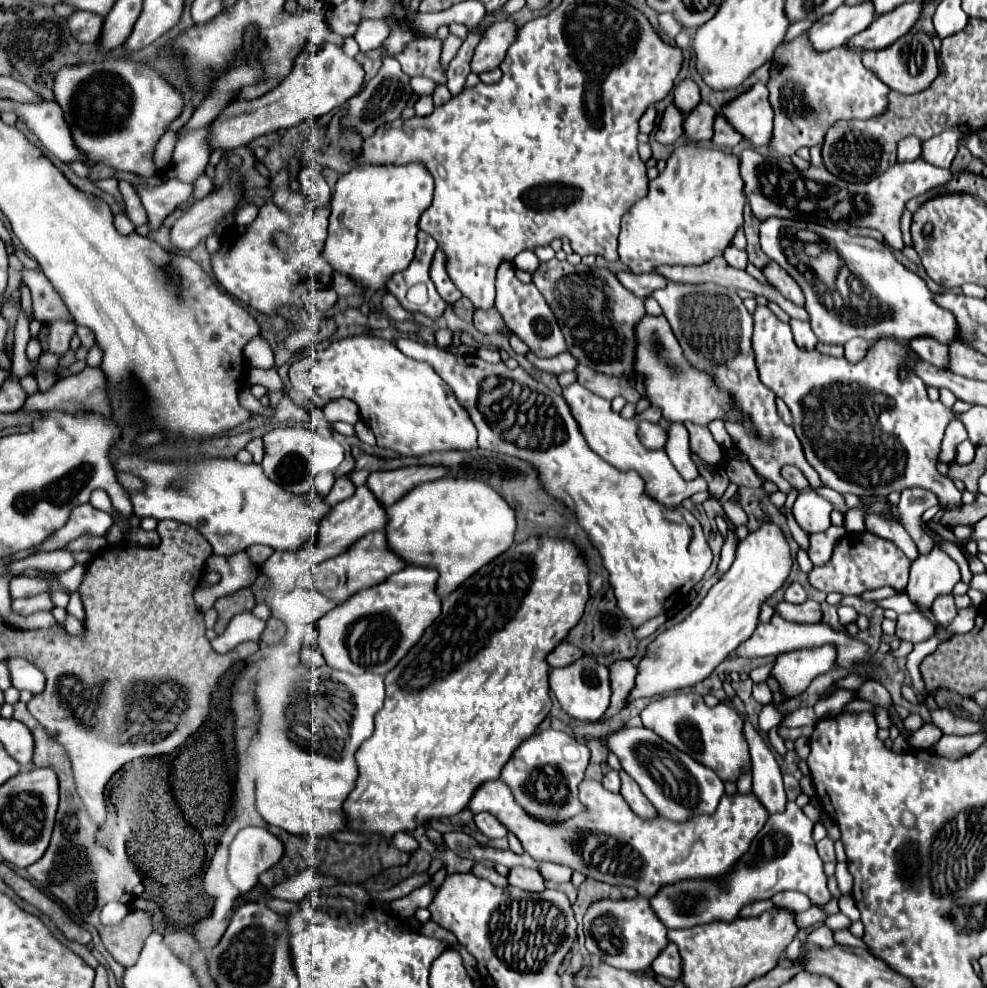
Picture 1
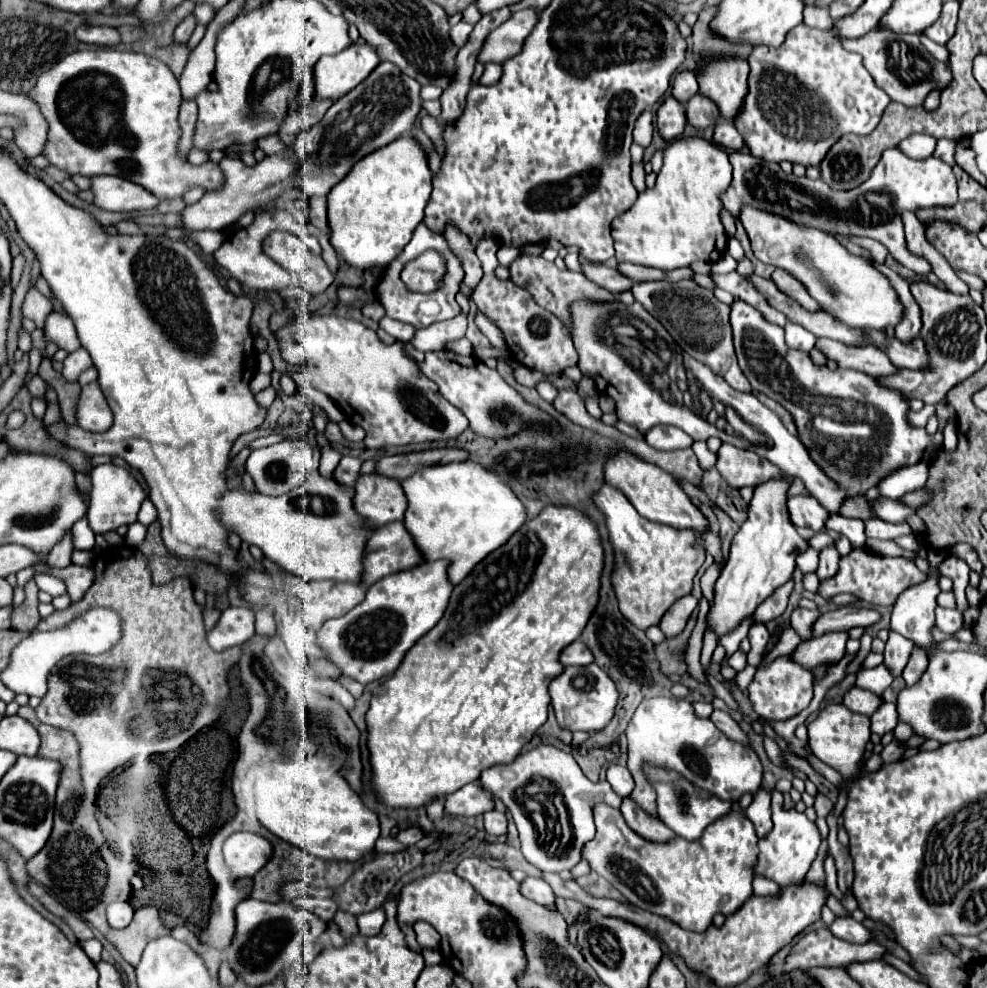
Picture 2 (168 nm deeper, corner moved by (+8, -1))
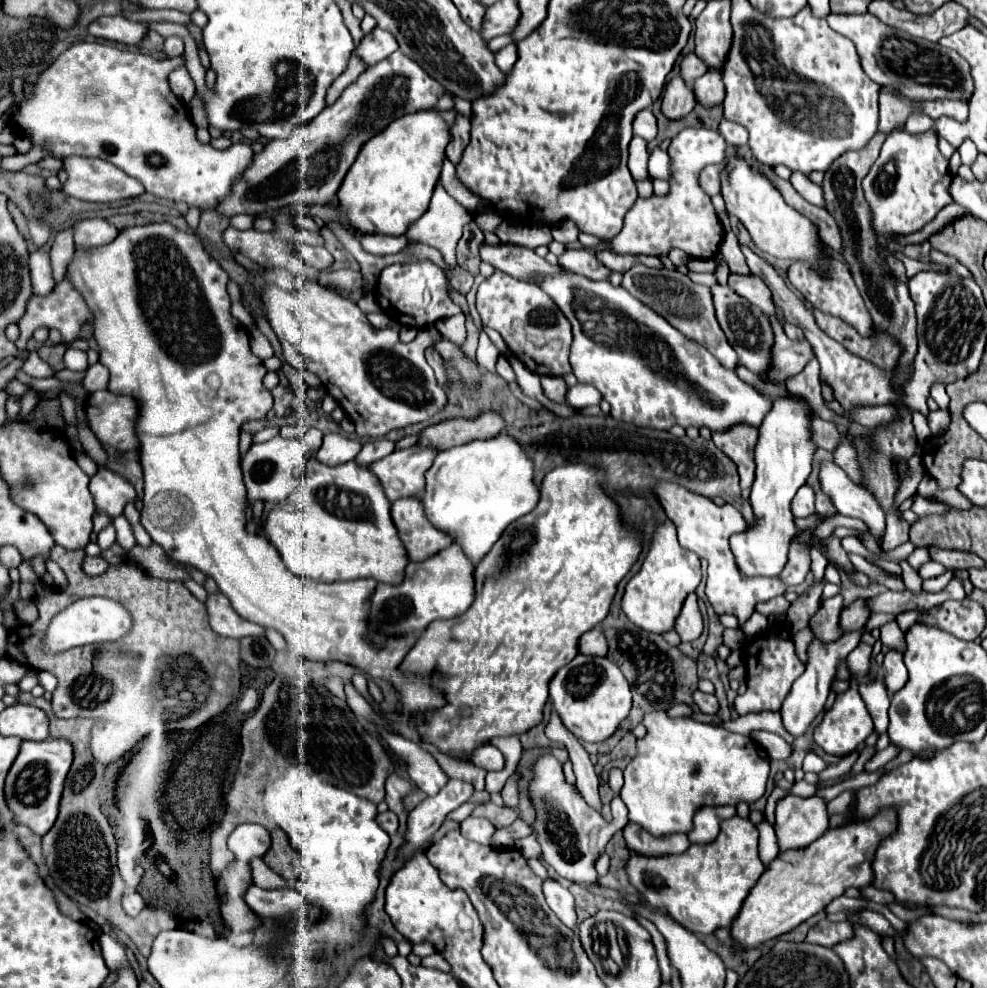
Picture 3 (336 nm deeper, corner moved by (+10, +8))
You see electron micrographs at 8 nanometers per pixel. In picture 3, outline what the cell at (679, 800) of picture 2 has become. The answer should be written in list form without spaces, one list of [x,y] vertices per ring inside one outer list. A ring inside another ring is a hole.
[[[732,806],[700,808],[700,812],[696,812],[694,830],[688,834],[688,838],[692,840],[692,844],[710,844],[716,840],[718,832],[720,832],[720,824],[732,816],[736,816],[736,808],[732,808]]]

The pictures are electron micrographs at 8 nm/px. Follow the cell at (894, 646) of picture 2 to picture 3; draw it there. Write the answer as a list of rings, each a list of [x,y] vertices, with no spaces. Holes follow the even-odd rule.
[[[888,652],[886,654],[884,664],[882,664],[882,676],[884,676],[884,684],[886,684],[886,690],[890,696],[906,684],[908,670],[904,666],[900,652]]]

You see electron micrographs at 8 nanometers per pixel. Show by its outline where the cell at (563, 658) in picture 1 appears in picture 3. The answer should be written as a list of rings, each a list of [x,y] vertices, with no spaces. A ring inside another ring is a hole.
[[[596,626],[596,628],[588,630],[586,634],[582,634],[580,652],[582,654],[590,654],[590,656],[606,656],[608,642],[606,642],[606,636],[602,634],[600,626]]]

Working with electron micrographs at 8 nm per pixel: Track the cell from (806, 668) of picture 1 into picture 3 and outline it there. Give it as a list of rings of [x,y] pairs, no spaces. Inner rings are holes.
[[[856,600],[842,612],[840,624],[842,624],[844,632],[850,632],[850,630],[856,630],[856,628],[862,628],[868,622],[870,616],[872,616],[872,610],[870,610],[868,602],[866,600]]]

